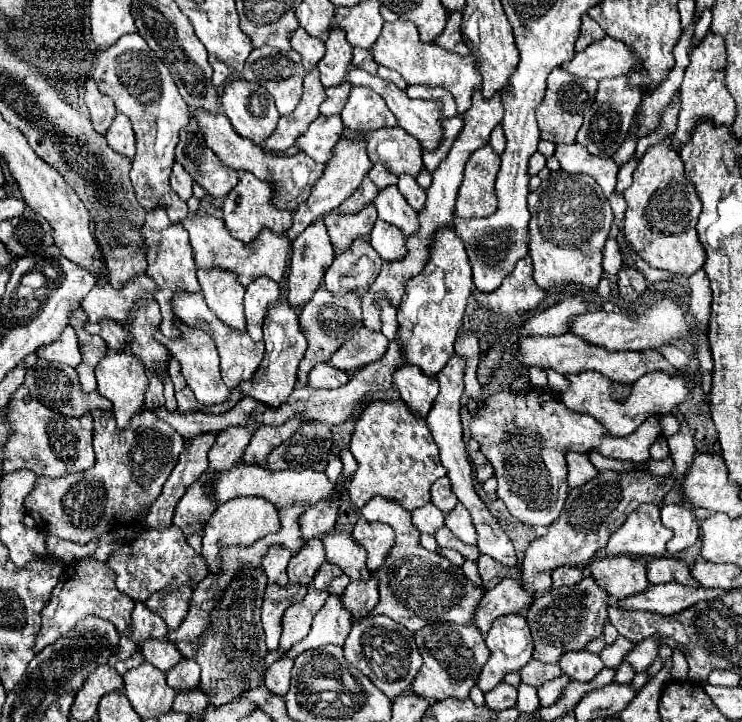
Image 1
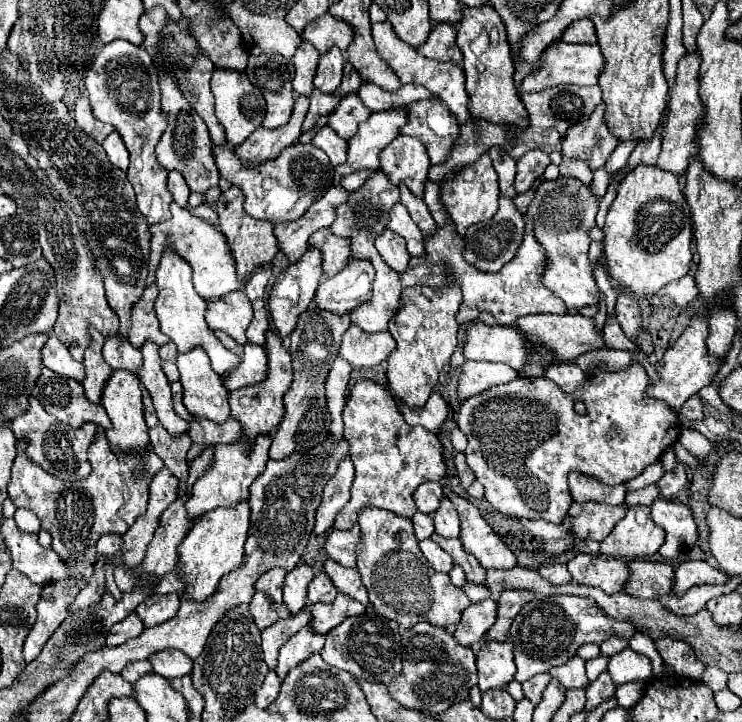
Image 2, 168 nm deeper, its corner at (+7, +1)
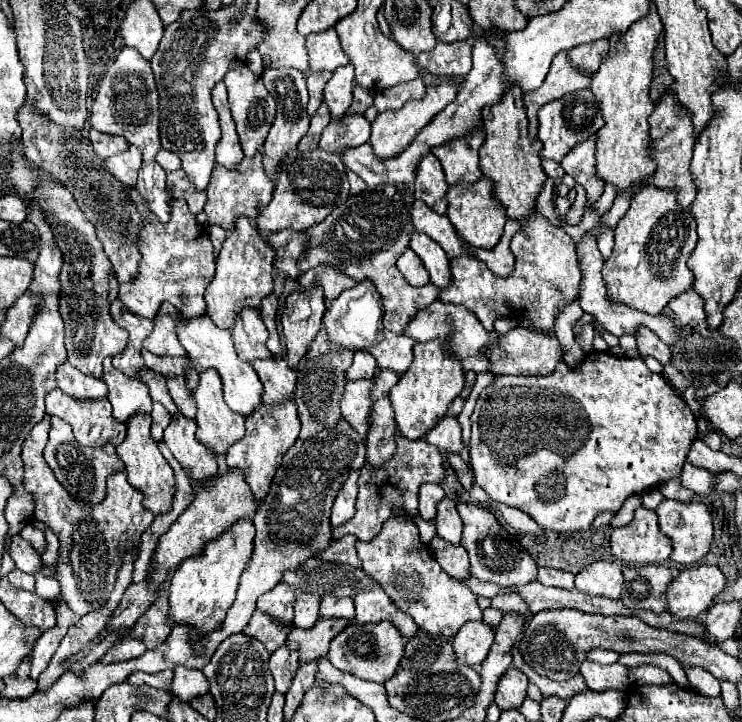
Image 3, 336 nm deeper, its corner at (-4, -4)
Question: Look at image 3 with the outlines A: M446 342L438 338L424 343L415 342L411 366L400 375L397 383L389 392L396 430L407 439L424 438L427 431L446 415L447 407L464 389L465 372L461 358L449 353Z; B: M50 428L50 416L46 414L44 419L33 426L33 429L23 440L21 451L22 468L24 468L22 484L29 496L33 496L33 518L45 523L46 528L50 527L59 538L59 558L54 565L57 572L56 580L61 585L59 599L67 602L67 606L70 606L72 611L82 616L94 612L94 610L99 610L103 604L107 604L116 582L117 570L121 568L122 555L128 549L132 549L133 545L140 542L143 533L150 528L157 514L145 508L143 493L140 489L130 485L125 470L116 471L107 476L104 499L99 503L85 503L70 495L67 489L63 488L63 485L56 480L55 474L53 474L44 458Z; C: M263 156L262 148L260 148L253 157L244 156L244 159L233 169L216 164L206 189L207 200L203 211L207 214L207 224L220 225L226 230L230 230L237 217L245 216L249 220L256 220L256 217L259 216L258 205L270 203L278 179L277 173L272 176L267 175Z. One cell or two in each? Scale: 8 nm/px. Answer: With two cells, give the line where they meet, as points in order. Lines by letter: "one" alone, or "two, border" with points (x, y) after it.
A: one
B: one
C: one

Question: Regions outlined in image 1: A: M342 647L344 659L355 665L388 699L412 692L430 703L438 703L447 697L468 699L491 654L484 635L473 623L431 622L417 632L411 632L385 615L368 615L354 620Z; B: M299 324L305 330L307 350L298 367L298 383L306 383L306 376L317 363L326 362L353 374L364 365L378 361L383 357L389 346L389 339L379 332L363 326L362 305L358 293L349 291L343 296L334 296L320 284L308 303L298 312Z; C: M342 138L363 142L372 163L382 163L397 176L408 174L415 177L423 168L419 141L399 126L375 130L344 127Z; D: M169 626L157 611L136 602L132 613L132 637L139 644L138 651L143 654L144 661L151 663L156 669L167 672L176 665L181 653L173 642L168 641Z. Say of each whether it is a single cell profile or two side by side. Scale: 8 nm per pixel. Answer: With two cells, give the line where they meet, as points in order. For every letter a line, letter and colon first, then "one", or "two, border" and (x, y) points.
A: two, border (414, 632), (414, 643), (422, 659), (422, 665), (412, 681), (412, 691)
B: two, border (362, 325), (327, 358), (326, 362)
C: one
D: two, border (167, 640), (151, 636), (139, 644)

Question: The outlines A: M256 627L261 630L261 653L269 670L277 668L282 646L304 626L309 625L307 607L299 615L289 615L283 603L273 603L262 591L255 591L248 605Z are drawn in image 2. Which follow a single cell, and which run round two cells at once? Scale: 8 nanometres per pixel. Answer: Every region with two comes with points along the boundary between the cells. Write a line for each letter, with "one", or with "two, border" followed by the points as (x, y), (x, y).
A: two, border (288, 616), (278, 619), (261, 631)

